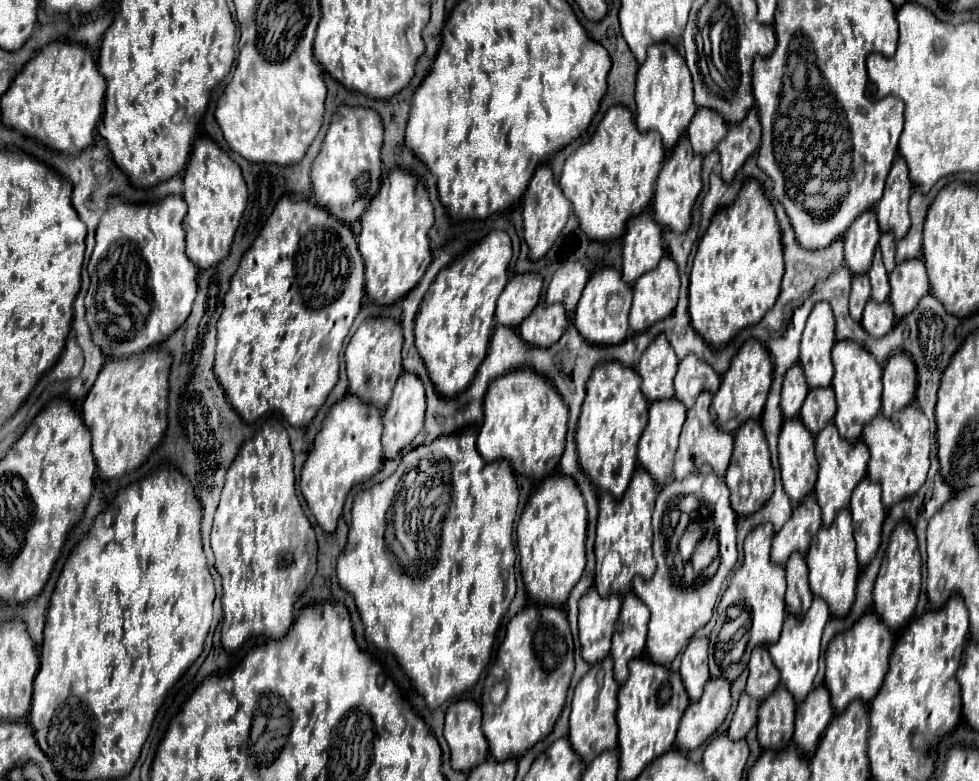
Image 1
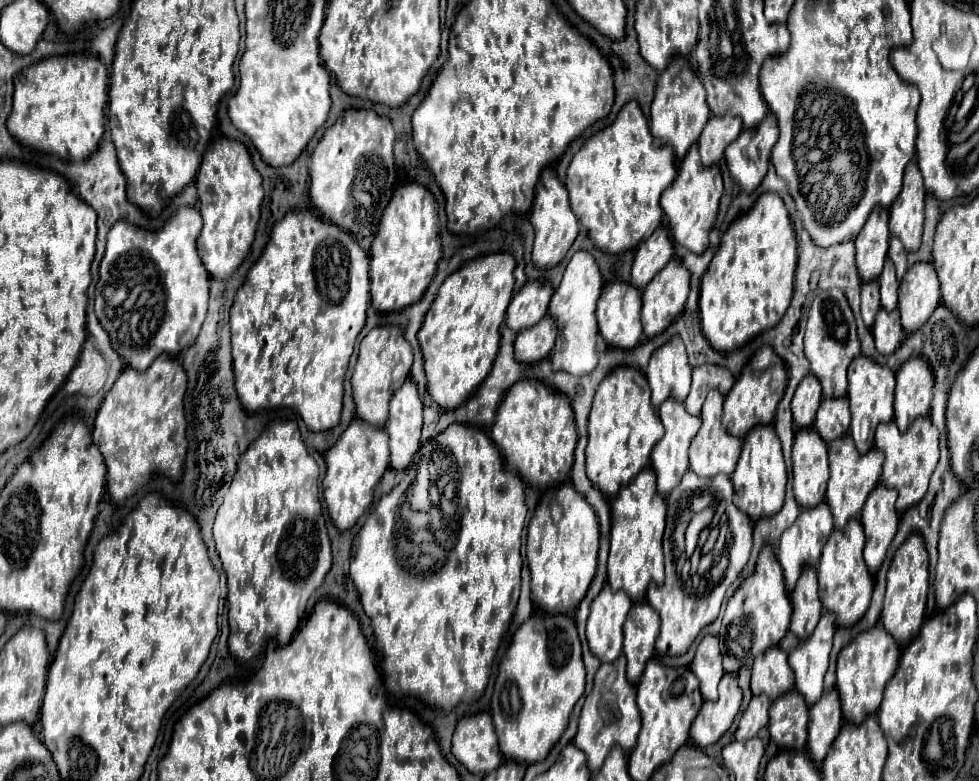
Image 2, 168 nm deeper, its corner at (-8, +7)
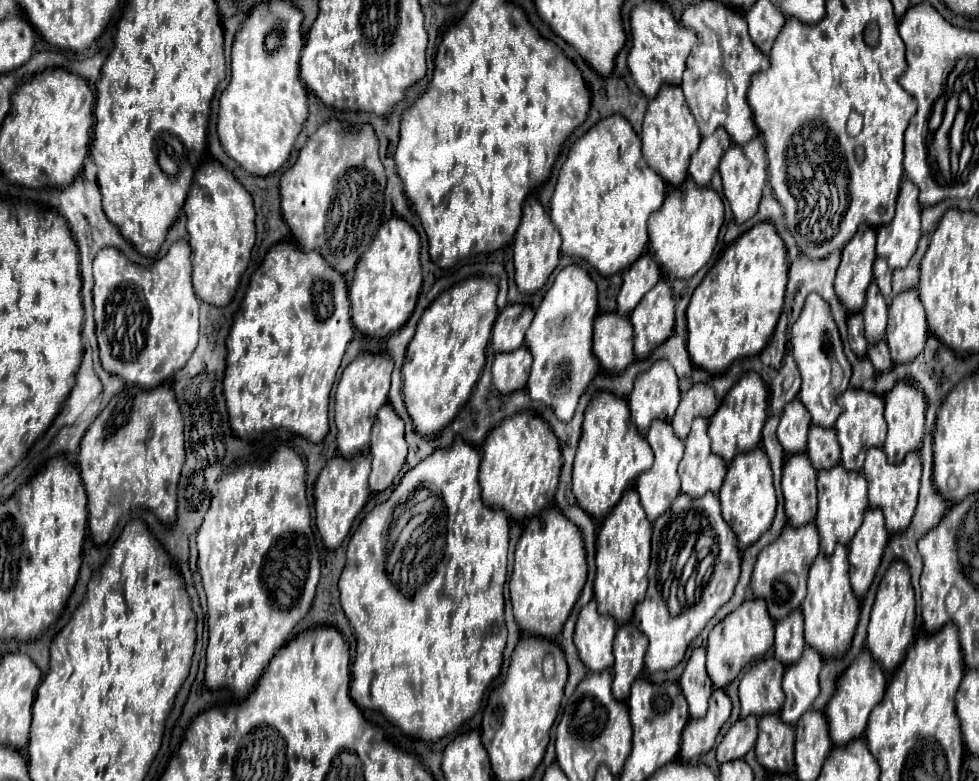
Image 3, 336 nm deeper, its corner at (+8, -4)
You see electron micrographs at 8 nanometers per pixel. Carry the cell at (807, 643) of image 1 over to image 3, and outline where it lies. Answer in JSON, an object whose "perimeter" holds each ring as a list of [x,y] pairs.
{"perimeter":[[[804,648],[802,658],[796,664],[790,664],[784,672],[784,694],[786,702],[782,706],[782,720],[786,724],[796,724],[796,720],[812,706],[814,698],[820,692],[818,674],[822,668],[822,660],[818,652],[812,648]]]}

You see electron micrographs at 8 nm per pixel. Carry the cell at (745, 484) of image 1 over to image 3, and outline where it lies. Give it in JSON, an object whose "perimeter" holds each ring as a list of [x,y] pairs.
{"perimeter":[[[754,448],[752,452],[744,452],[736,456],[736,460],[732,460],[718,498],[722,504],[722,516],[736,534],[740,550],[754,544],[770,528],[776,512],[776,492],[772,484],[768,456],[764,456],[762,448]]]}

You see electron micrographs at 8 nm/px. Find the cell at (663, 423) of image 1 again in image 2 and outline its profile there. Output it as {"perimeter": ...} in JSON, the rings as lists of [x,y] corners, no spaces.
{"perimeter":[[[664,401],[664,405],[660,405],[658,415],[664,423],[664,437],[658,441],[658,445],[652,449],[652,469],[656,471],[656,489],[662,497],[668,497],[670,491],[680,483],[682,475],[688,471],[688,447],[692,443],[692,439],[696,437],[702,421],[700,417],[692,417],[686,413],[684,405],[678,401]]]}

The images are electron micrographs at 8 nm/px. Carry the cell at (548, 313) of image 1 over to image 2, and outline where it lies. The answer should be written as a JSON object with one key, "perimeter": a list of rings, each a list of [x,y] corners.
{"perimeter":[[[550,315],[544,317],[544,321],[540,321],[540,325],[520,331],[514,341],[516,361],[538,363],[538,361],[546,359],[548,353],[552,351],[556,335],[558,335],[558,329],[556,329],[556,323],[552,321]]]}

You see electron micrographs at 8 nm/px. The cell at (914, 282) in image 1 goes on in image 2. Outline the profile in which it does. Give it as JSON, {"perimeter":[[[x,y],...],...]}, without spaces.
{"perimeter":[[[920,263],[906,271],[900,281],[898,309],[906,333],[916,333],[940,305],[940,285],[932,263]]]}

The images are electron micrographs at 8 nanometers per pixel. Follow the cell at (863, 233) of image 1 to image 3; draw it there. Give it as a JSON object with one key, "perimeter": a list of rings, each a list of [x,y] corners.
{"perimeter":[[[862,224],[854,238],[842,250],[842,262],[836,272],[836,296],[848,312],[862,310],[868,284],[872,280],[872,264],[876,260],[876,228]]]}

